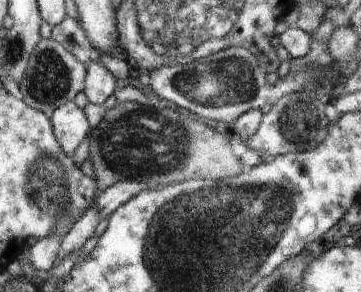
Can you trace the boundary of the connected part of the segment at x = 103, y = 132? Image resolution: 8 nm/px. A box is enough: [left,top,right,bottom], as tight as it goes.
[87,102,246,190]

